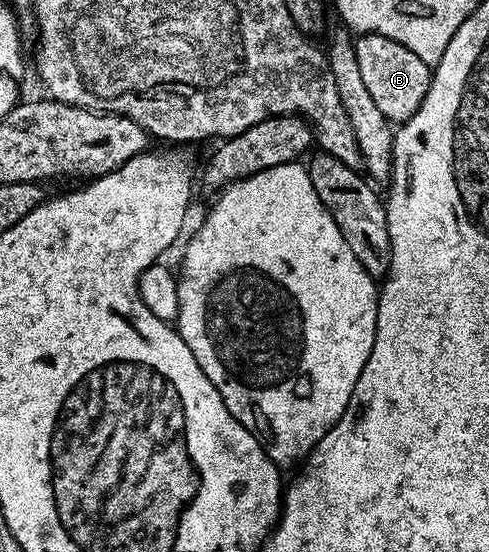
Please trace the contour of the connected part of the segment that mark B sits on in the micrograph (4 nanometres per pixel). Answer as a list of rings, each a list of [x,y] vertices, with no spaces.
[[[375,33],[359,34],[355,38],[354,50],[363,84],[367,87],[368,95],[374,100],[380,113],[396,125],[411,118],[423,102],[424,95],[427,94],[433,77],[431,66],[424,63],[403,44]]]

